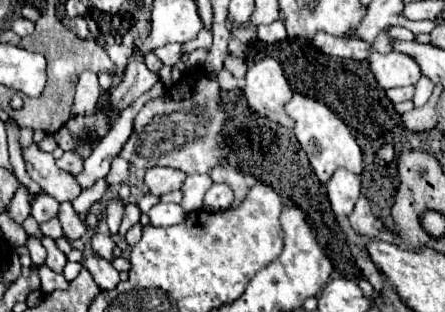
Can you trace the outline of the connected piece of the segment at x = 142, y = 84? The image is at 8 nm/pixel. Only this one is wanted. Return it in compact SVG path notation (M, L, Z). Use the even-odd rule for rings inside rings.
M133 47L133 53L129 55L129 63L123 69L121 83L111 91L111 97L109 97L109 109L107 109L109 129L113 127L121 111L127 109L139 95L149 91L157 81L159 81L159 75L151 73L145 67L145 59L137 57L137 47Z

